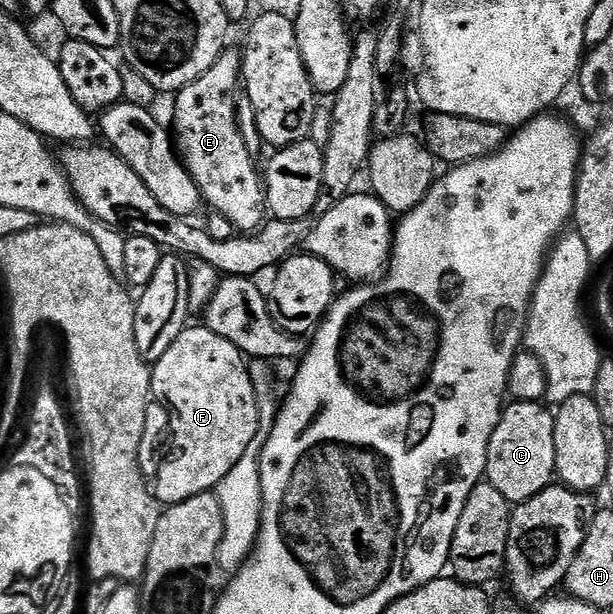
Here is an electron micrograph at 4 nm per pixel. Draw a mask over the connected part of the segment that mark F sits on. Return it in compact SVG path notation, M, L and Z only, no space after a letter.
M205 325L187 326L186 330L172 341L168 353L152 365L150 393L170 410L170 452L158 467L158 476L152 479L155 499L163 505L183 503L188 497L196 497L205 491L213 492L219 481L228 477L232 465L244 457L248 445L256 437L258 428L257 397L249 379L247 360L242 351L212 333Z

